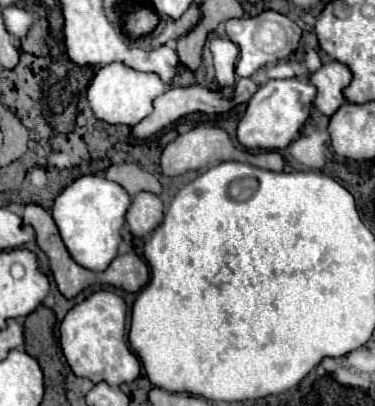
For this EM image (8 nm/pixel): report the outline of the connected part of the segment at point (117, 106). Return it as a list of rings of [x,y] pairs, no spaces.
[[[112,62],[98,68],[90,88],[88,88],[88,102],[96,118],[108,124],[126,124],[136,126],[142,118],[152,112],[152,100],[166,90],[166,84],[154,72],[138,72],[122,62]]]

